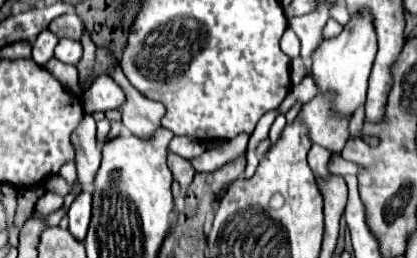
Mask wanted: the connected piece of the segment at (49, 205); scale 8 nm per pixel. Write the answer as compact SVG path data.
M47 191L43 197L39 197L35 209L37 209L41 215L47 215L47 213L57 211L61 205L63 205L63 197L57 195L57 193L49 193L49 191Z

